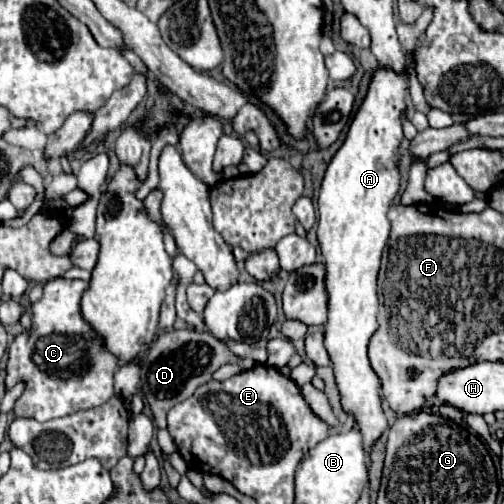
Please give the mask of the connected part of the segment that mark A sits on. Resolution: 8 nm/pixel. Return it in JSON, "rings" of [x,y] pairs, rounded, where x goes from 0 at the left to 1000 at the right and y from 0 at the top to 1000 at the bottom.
{"rings":[[[754,131],[734,163],[734,175],[718,210],[710,214],[694,246],[694,258],[679,294],[667,302],[667,310],[651,325],[647,349],[635,369],[635,389],[631,389],[631,484],[643,508],[643,524],[647,524],[647,583],[655,595],[651,635],[643,647],[643,683],[655,702],[679,813],[702,825],[706,849],[718,857],[718,869],[722,869],[726,901],[734,901],[742,877],[770,849],[770,833],[758,813],[758,766],[730,714],[730,679],[734,679],[734,667],[750,655],[750,639],[746,639],[750,563],[746,556],[750,556],[758,496],[766,492],[770,464],[774,464],[774,440],[766,425],[782,389],[794,377],[794,341],[786,333],[782,302],[794,290],[794,278],[802,274],[798,230],[806,226],[806,214],[810,214],[810,143],[786,147],[778,135]]]}

